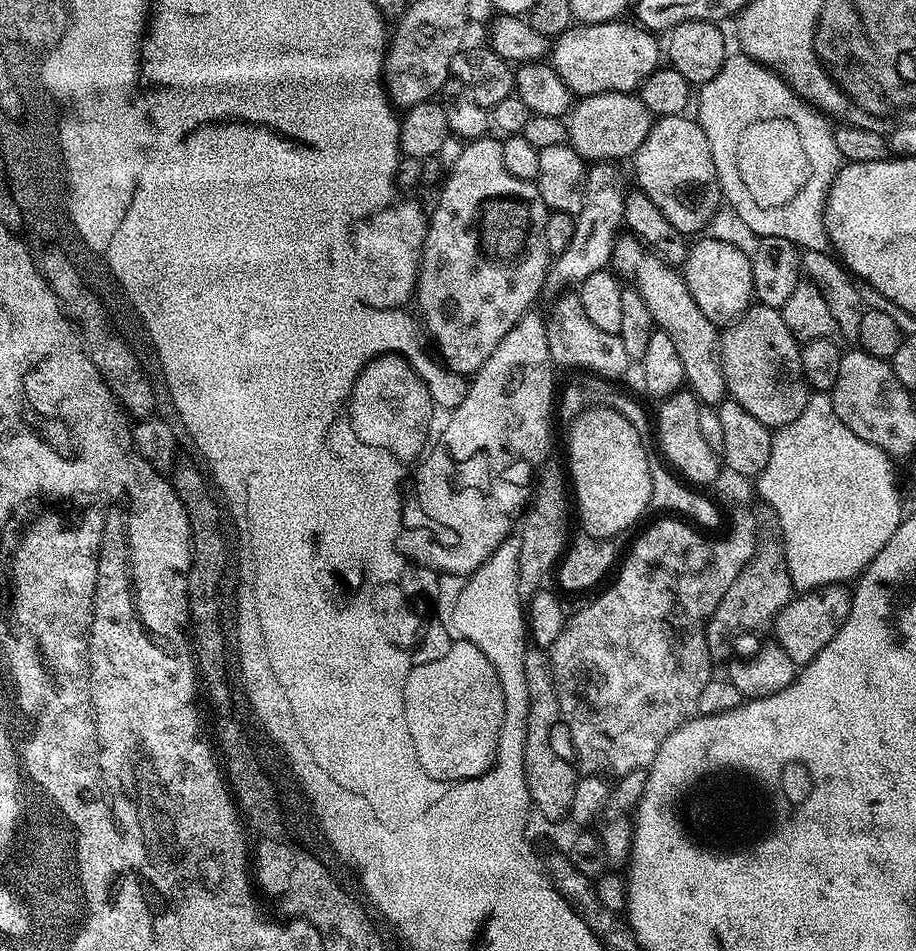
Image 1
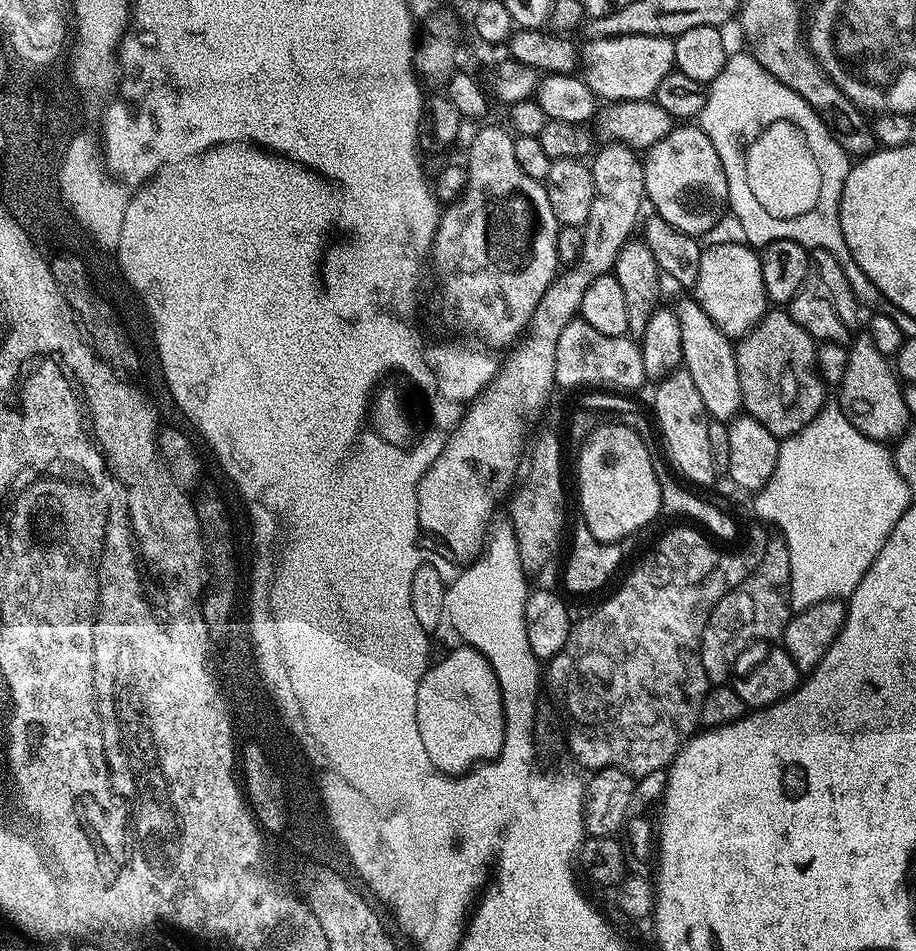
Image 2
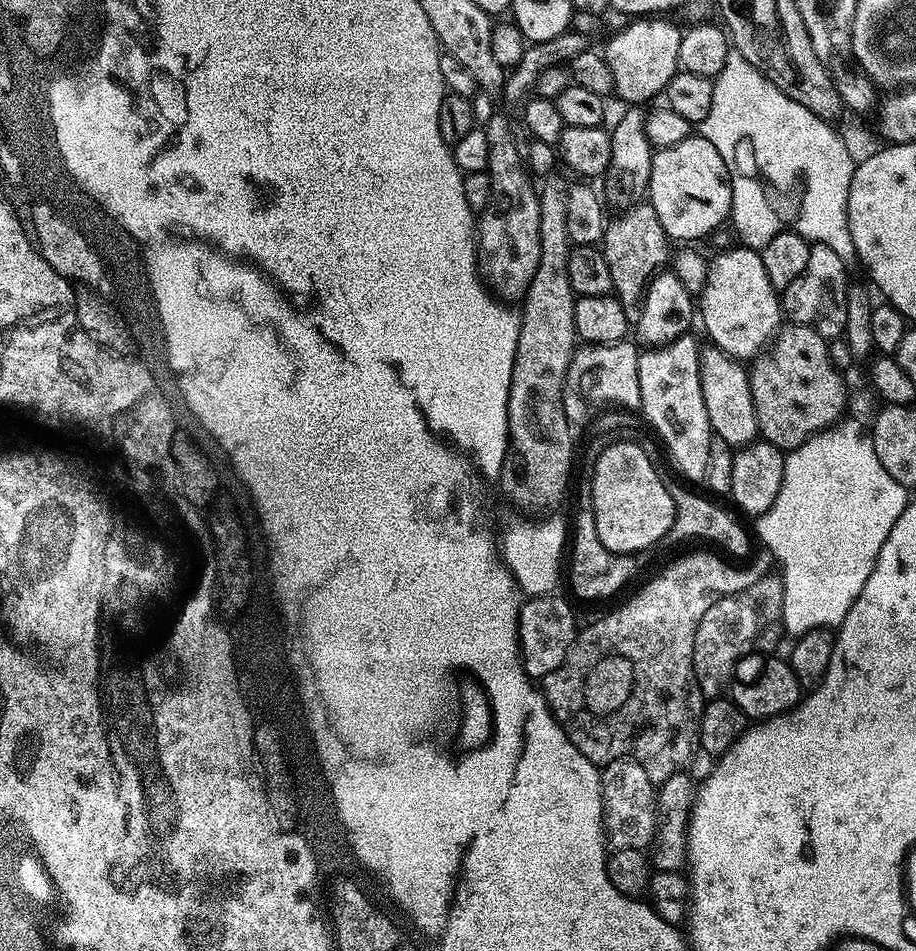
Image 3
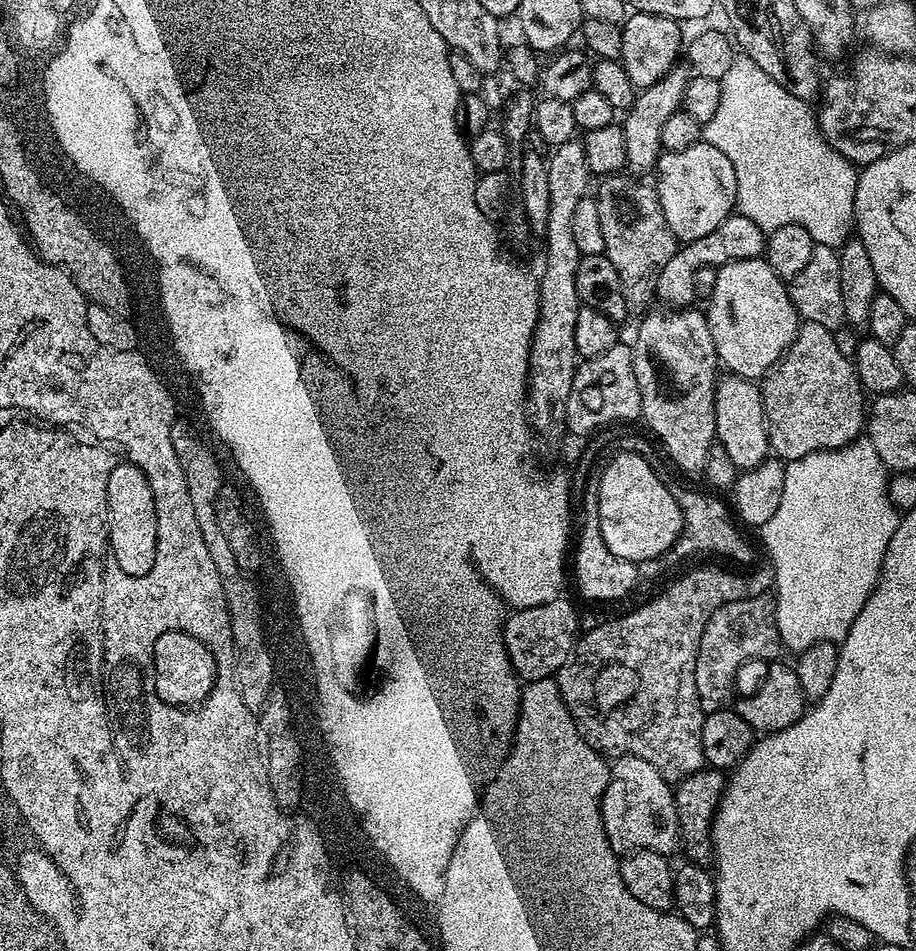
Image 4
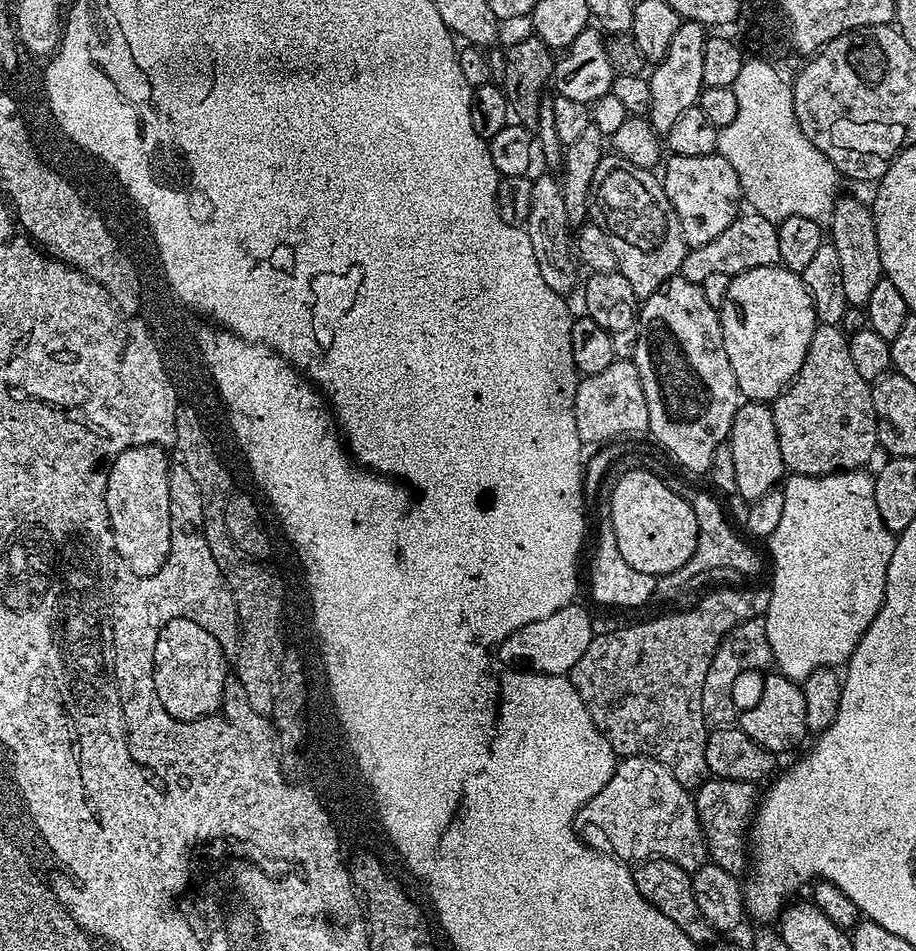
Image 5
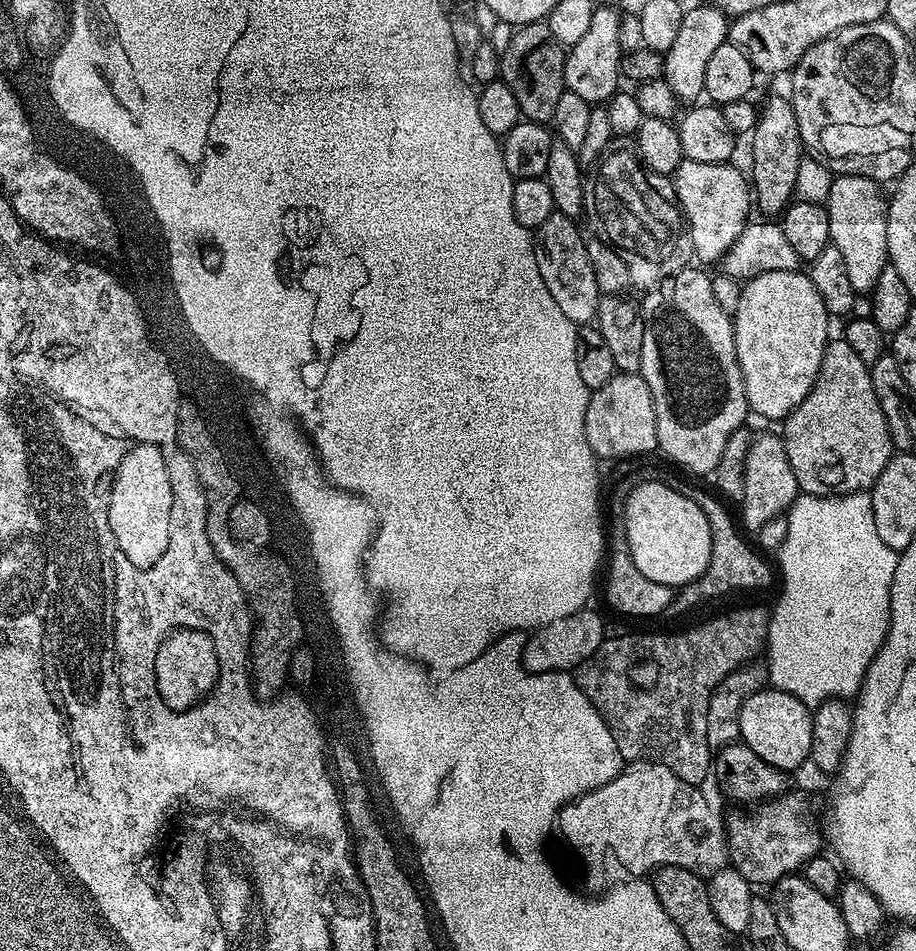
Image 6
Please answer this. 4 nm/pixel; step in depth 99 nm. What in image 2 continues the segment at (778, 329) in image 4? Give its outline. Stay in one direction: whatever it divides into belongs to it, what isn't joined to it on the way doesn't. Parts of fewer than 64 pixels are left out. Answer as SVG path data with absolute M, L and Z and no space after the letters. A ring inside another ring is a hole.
M747 243L740 244L712 244L702 251L702 266L698 266L698 282L694 289L694 299L700 303L702 310L730 338L743 338L751 331L770 308L770 301L766 294L766 286L762 286L762 266L760 253L755 247Z

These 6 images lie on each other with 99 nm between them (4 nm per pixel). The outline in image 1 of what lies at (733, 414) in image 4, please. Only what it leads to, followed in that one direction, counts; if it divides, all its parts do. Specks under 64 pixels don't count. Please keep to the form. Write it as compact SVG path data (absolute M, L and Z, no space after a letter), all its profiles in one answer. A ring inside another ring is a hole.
M631 234L617 235L611 267L620 274L629 272L636 279L635 287L642 294L646 308L650 310L653 325L659 331L670 334L670 339L674 341L687 387L695 394L696 399L704 406L720 404L726 396L720 361L721 333L717 325L712 324L710 318L706 318L694 302L683 275L669 264L663 264Z

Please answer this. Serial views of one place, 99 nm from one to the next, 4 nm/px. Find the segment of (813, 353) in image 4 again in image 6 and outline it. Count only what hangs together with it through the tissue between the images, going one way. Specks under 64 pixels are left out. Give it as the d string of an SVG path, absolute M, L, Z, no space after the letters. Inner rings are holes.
M842 338L829 339L814 386L803 396L798 407L784 417L782 427L782 439L786 446L786 458L790 458L790 470L794 470L800 492L810 496L831 496L871 489L894 455L890 430L886 426L886 418L874 390L870 366L862 362L862 358L858 358L858 354L854 354L852 347Z

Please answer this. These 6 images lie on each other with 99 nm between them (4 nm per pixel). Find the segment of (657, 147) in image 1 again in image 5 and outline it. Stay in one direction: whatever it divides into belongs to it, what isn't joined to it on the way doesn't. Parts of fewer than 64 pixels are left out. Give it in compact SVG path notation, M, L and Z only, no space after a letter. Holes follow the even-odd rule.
M718 154L710 156L674 156L669 155L663 165L662 183L672 203L672 209L678 214L678 222L682 226L684 241L689 246L705 244L718 238L730 222L738 215L736 207L742 204L742 193L738 174L734 174L734 166L726 162Z

